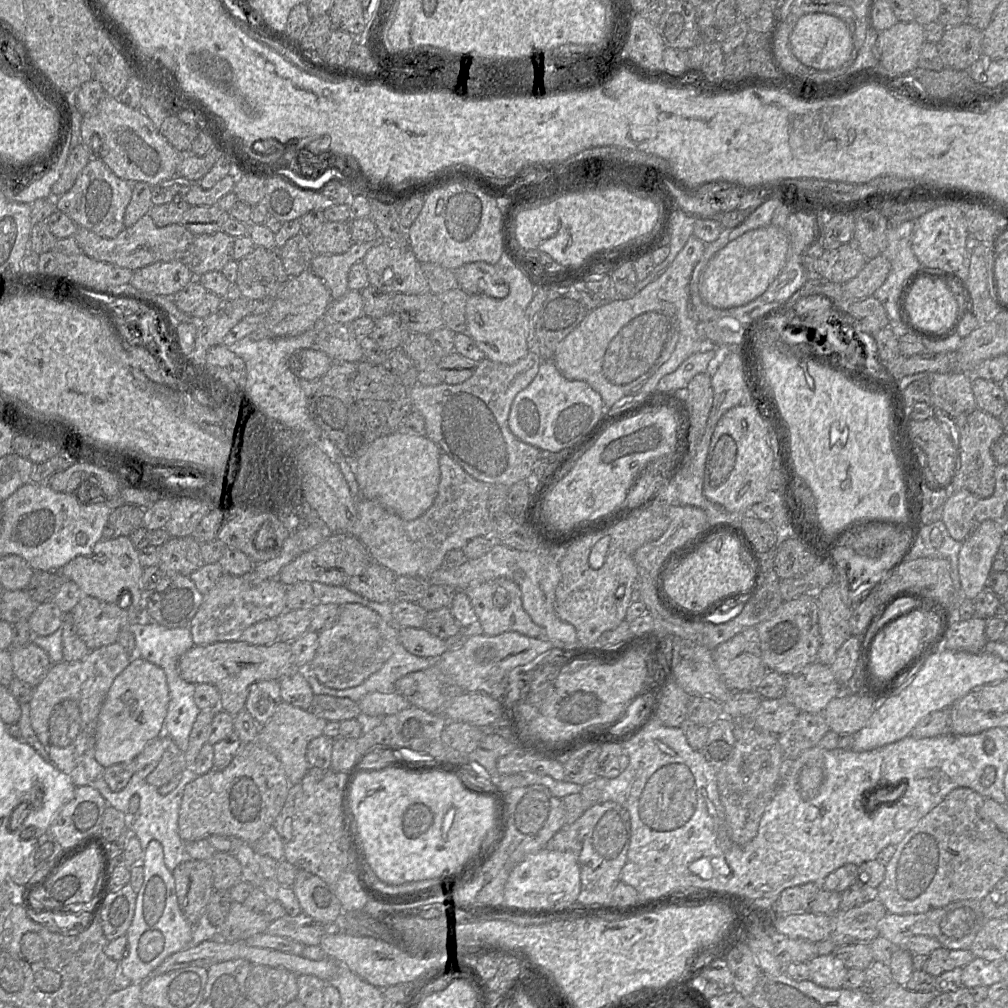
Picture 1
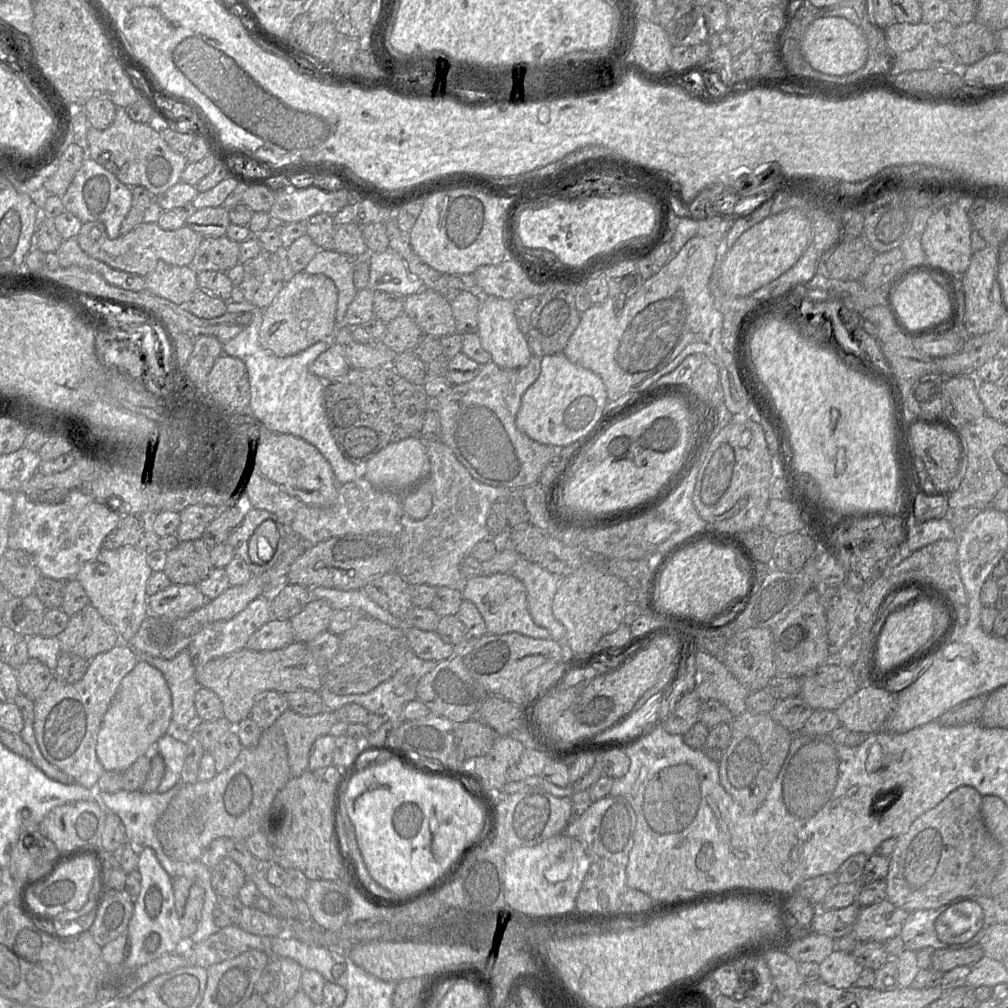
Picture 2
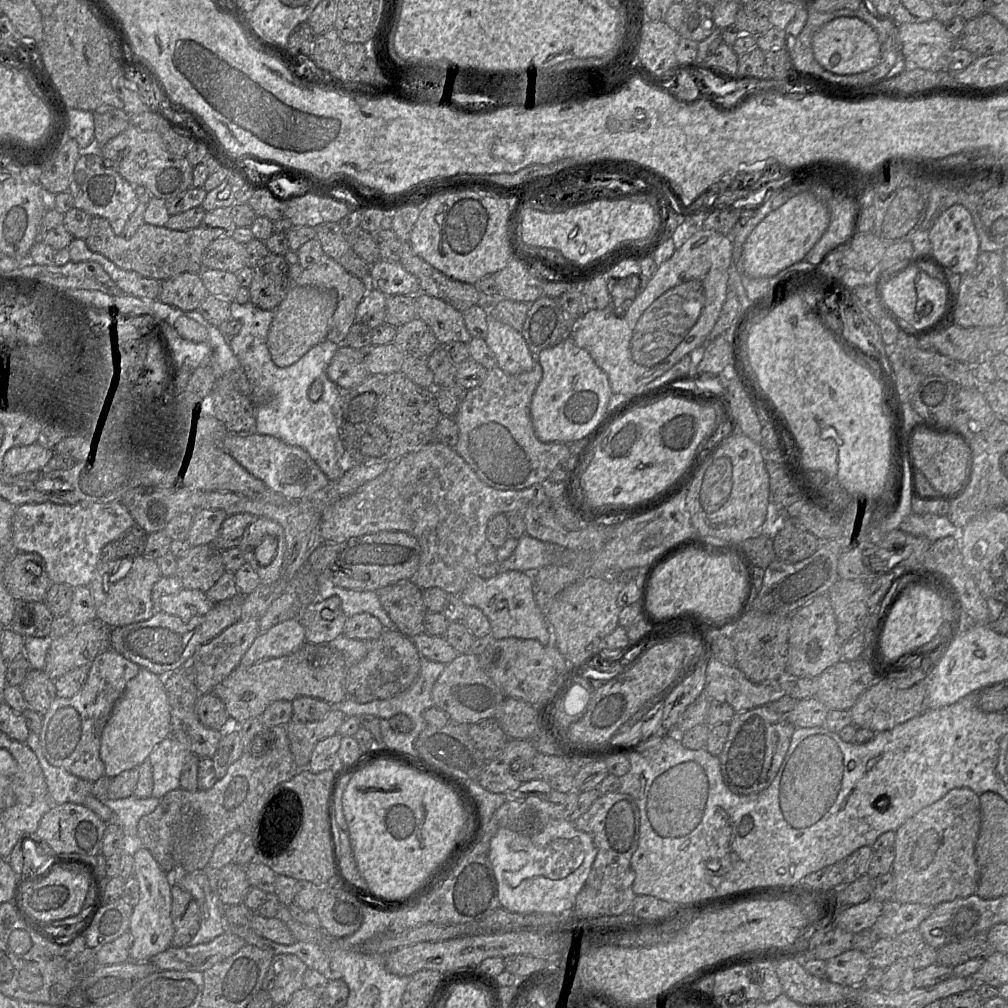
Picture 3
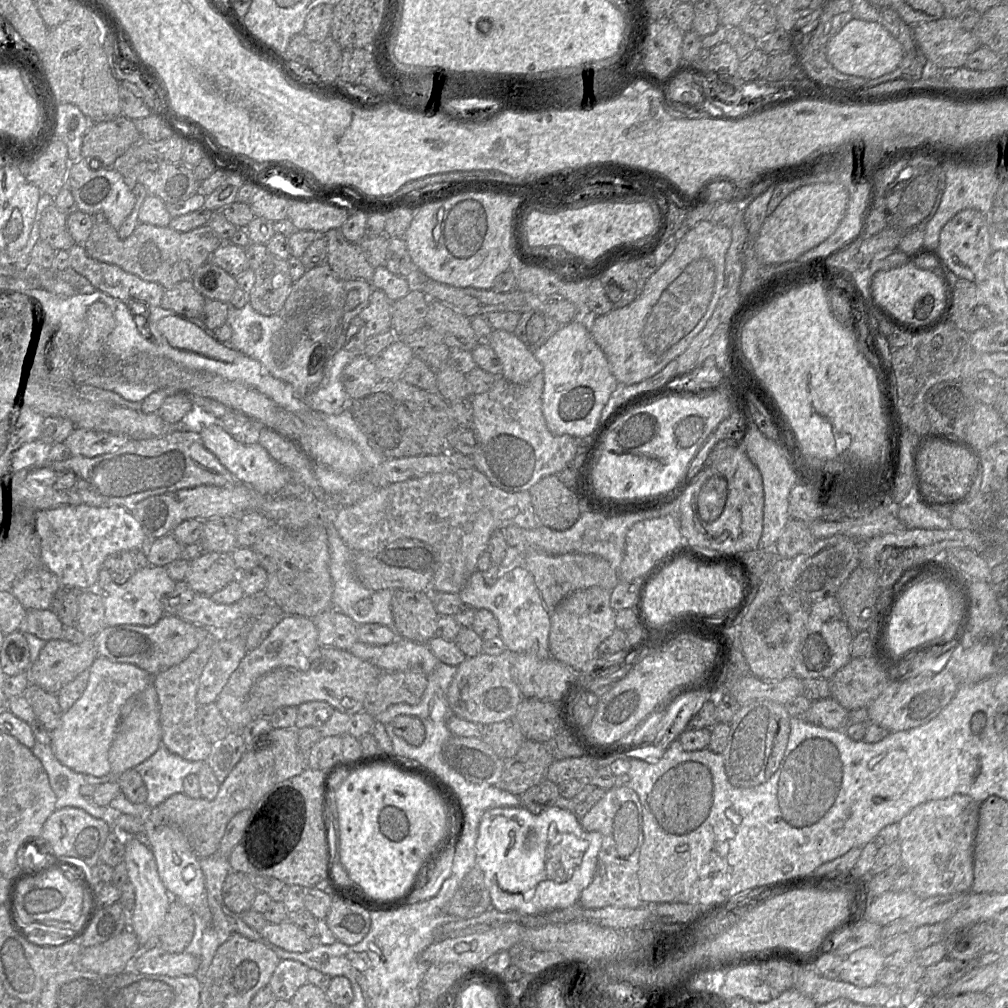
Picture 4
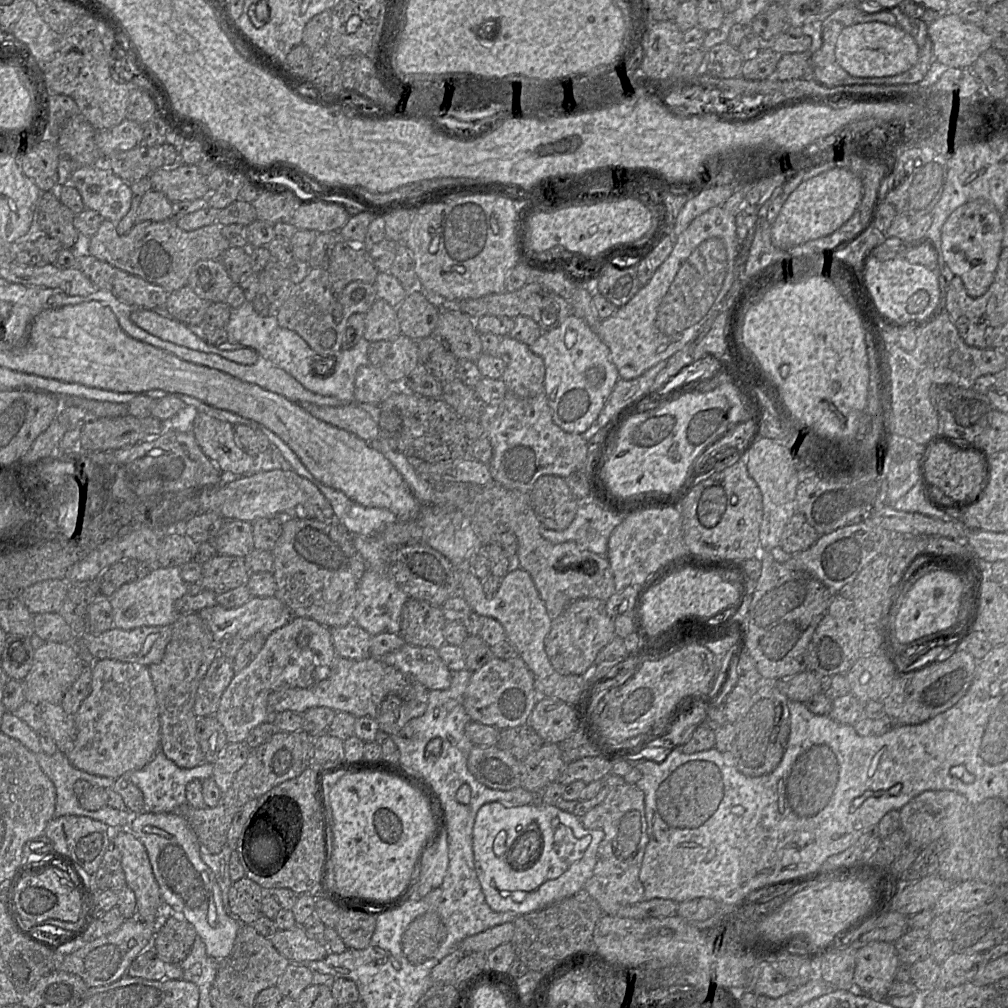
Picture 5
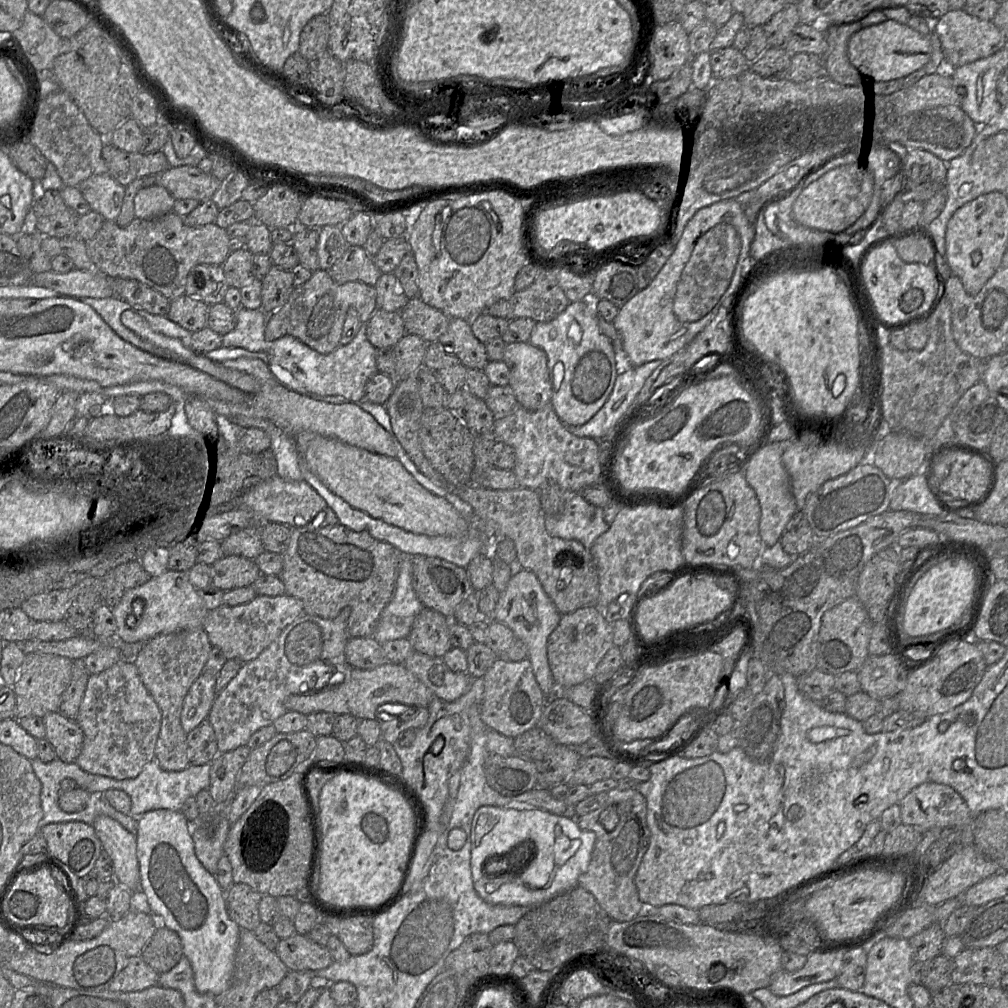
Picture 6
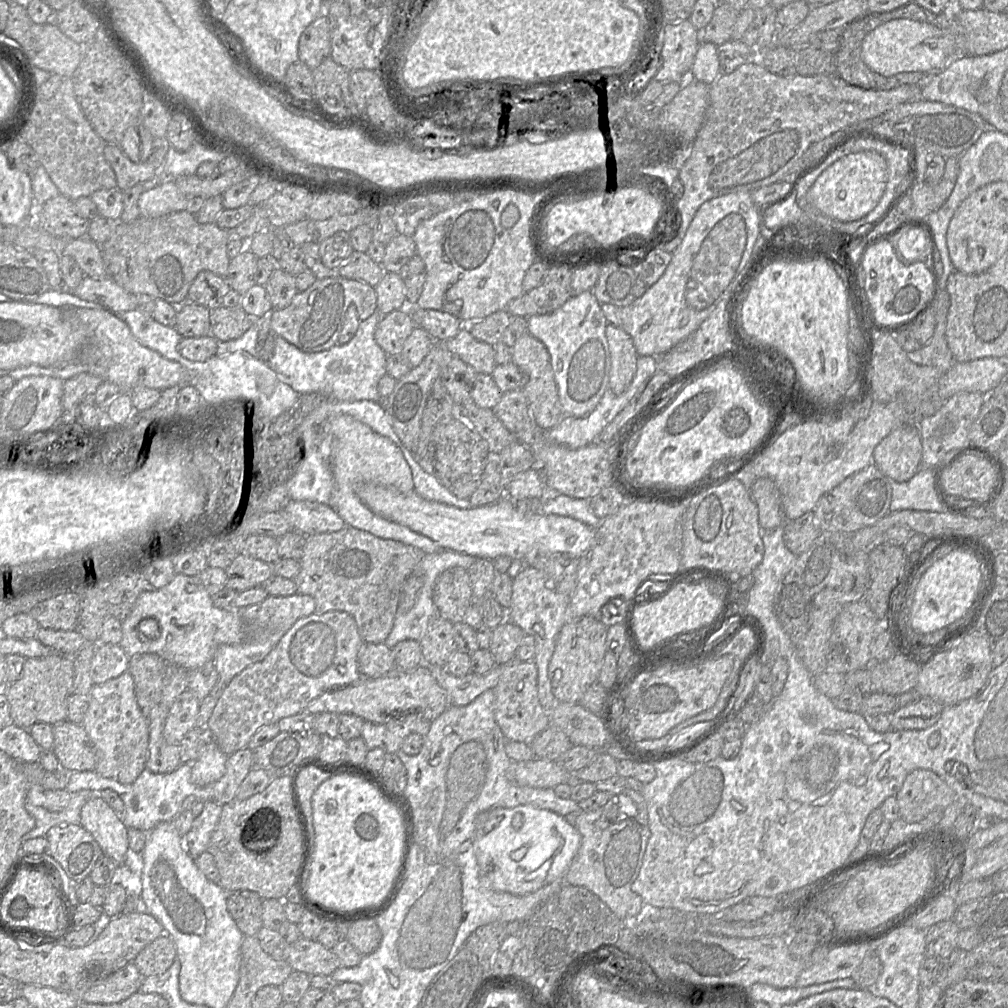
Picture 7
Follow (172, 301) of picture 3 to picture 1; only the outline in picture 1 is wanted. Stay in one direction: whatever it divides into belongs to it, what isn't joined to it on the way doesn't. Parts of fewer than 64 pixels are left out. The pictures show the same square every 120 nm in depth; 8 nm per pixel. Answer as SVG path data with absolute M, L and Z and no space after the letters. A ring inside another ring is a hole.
M173 260L156 262L133 271L129 284L143 293L175 295L194 279L183 260Z

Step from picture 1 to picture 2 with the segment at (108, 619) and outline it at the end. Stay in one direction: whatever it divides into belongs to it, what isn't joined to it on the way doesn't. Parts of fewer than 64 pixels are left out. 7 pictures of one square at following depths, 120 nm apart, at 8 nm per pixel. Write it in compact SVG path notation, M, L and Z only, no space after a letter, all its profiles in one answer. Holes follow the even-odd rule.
M90 603L69 617L67 627L58 638L61 652L72 653L89 661L121 642L114 626Z

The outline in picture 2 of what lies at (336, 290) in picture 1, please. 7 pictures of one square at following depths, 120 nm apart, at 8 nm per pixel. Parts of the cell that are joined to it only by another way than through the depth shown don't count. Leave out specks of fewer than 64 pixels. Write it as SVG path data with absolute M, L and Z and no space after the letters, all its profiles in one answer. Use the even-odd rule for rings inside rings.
M319 249L304 270L311 274L324 274L334 282L338 290L337 325L344 324L347 308L358 291L353 274L354 266L360 258L363 257L352 257L334 249Z

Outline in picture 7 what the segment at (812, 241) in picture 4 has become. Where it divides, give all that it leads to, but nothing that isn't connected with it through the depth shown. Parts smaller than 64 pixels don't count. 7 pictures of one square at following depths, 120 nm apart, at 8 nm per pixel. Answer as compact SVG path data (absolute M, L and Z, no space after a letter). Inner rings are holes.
M875 151L850 153L827 167L807 192L807 201L823 215L841 222L863 218L880 201L888 180L886 160Z

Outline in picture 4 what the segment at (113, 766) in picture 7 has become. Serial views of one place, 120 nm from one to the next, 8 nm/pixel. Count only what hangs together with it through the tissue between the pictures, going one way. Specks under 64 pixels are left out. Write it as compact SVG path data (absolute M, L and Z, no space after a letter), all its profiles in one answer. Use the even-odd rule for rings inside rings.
M98 656L89 668L87 687L72 707L62 714L59 725L51 732L50 746L58 761L77 773L104 777L111 773L109 749L117 732L121 712L127 701L152 683L152 676L145 670L128 663L117 663Z

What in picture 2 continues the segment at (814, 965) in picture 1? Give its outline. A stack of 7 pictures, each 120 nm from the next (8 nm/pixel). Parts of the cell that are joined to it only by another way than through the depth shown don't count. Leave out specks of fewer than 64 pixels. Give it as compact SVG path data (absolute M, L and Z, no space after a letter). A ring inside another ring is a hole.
M833 951L820 964L820 980L835 988L848 988L855 984L861 967L851 953Z

